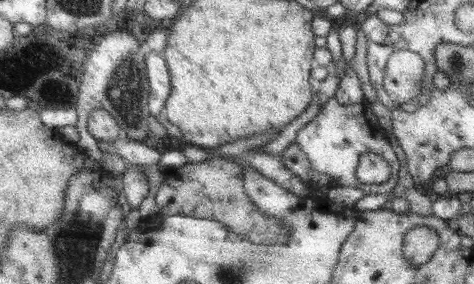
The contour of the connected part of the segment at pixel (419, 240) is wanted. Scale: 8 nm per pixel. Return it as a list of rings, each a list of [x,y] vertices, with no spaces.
[[[414,226],[404,233],[401,240],[401,254],[410,265],[420,266],[435,252],[439,245],[439,236],[425,226]]]

